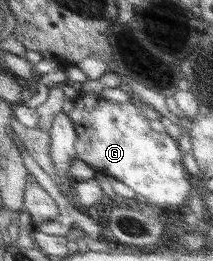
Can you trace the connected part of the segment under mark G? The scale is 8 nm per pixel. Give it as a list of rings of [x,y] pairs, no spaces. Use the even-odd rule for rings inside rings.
[[[84,92],[74,100],[74,109],[69,113],[74,120],[79,133],[76,142],[79,160],[86,161],[91,167],[105,175],[123,181],[136,193],[147,199],[147,204],[162,207],[162,209],[177,209],[183,211],[188,206],[190,183],[188,183],[188,170],[184,165],[184,151],[178,140],[167,132],[158,132],[152,128],[150,119],[137,104],[118,103],[110,101],[101,94]]]

